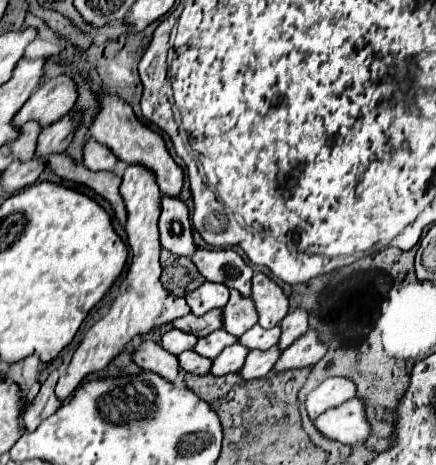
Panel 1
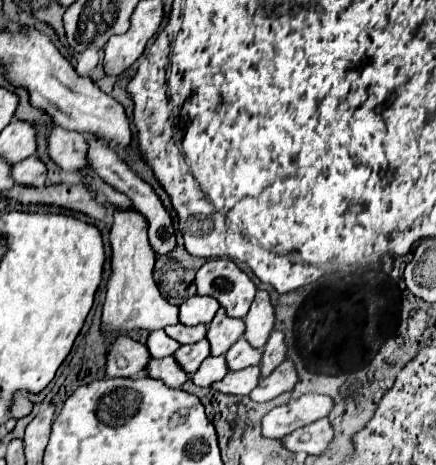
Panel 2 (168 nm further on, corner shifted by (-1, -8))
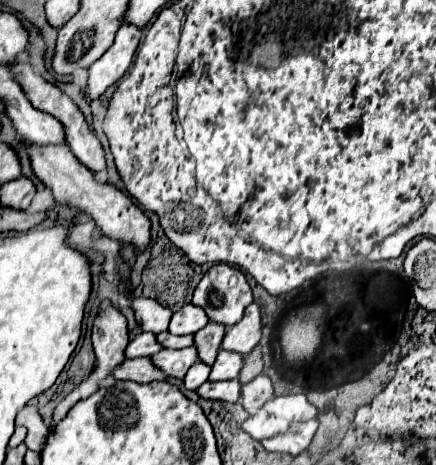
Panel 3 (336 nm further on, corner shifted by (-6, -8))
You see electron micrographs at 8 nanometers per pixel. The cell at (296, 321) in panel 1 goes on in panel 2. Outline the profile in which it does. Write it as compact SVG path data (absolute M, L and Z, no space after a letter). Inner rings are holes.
M275 330L275 332L269 336L267 344L263 346L263 360L261 360L261 364L259 364L259 368L261 368L261 378L265 378L271 370L275 370L275 368L285 360L285 354L287 354L287 350L285 350L283 332Z

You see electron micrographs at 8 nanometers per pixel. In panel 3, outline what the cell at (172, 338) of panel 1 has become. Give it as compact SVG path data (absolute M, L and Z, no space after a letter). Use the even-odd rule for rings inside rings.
M140 334L136 336L130 344L128 344L128 356L136 358L136 356L154 356L162 350L160 342L156 340L154 334Z

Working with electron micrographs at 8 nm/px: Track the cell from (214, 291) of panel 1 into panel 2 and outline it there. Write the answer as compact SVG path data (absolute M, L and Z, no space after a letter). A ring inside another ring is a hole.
M193 296L179 308L179 322L185 326L209 324L219 310L219 304L211 296Z

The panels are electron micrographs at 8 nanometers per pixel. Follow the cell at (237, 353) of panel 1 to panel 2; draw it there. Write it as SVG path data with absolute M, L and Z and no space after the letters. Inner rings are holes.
M207 356L207 360L203 360L203 364L193 374L193 384L211 386L213 382L221 380L227 372L229 370L227 370L227 364L225 364L223 356Z

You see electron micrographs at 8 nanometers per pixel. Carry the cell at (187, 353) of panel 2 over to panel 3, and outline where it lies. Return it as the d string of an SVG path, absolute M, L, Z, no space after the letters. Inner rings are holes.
M188 346L188 348L180 348L180 350L162 350L158 354L152 356L152 362L164 370L168 376L174 378L184 378L188 368L198 362L198 348L196 346Z

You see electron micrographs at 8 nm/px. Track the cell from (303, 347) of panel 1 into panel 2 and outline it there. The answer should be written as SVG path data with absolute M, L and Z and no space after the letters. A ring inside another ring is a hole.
M285 360L281 366L277 366L267 378L263 378L249 394L249 398L257 404L269 402L277 396L281 396L283 392L293 390L293 386L297 384L297 372L293 368L293 362Z

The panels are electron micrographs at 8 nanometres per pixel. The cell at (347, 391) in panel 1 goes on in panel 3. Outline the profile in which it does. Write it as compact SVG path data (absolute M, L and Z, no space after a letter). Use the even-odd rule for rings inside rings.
M294 394L294 396L276 396L260 412L250 416L242 426L244 432L248 432L256 440L266 440L272 436L278 436L282 432L288 432L292 424L306 422L318 416L318 408L308 402L306 394Z

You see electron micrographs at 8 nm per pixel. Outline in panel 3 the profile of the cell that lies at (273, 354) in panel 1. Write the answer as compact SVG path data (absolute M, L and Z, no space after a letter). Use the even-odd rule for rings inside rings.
M238 378L228 380L228 382L204 382L196 392L202 398L210 398L210 400L238 402L240 400L240 392L242 392L242 384L240 384Z

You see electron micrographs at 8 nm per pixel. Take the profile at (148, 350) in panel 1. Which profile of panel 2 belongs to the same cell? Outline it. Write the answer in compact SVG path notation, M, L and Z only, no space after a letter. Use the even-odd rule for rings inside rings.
M119 334L111 346L107 348L107 364L105 376L107 378L141 378L145 376L145 364L151 360L147 348L127 334Z

